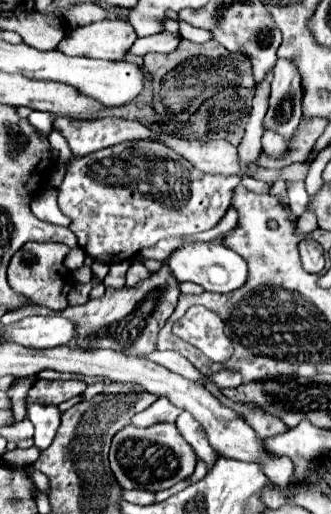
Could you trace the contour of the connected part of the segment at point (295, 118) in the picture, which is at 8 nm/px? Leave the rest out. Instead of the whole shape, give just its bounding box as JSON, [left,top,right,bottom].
[263,59,301,137]

